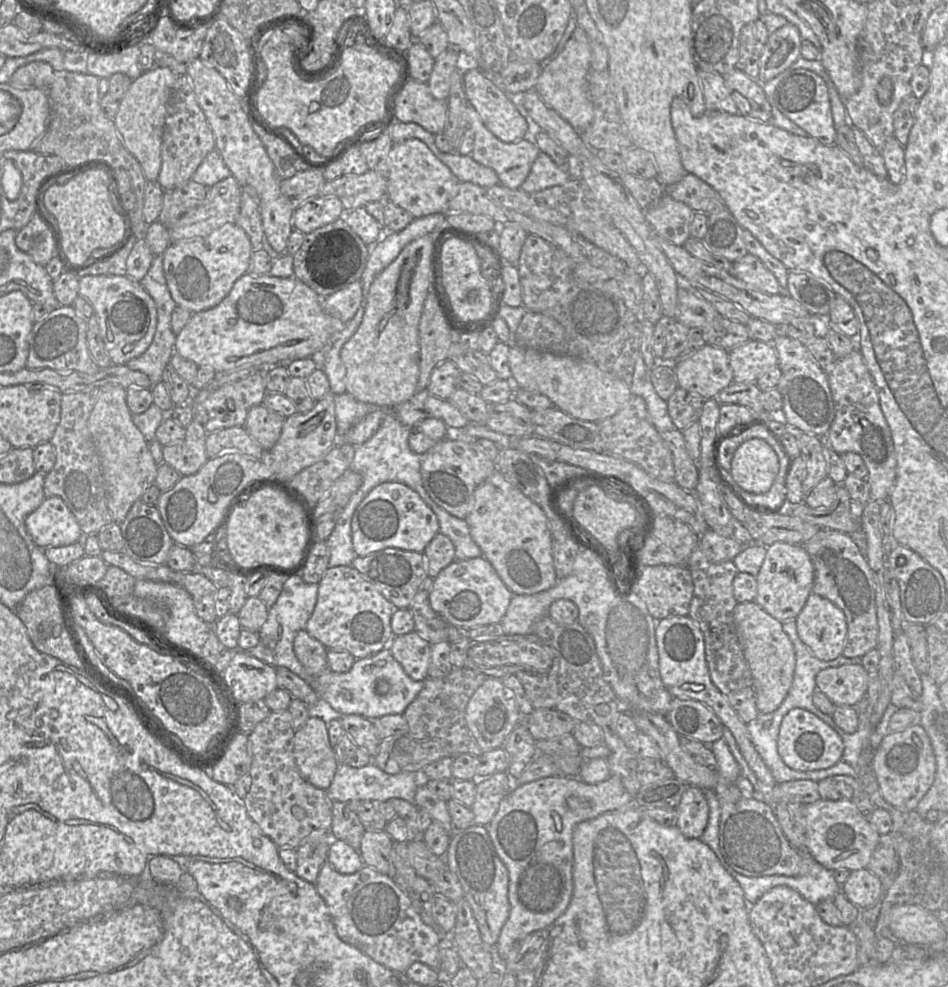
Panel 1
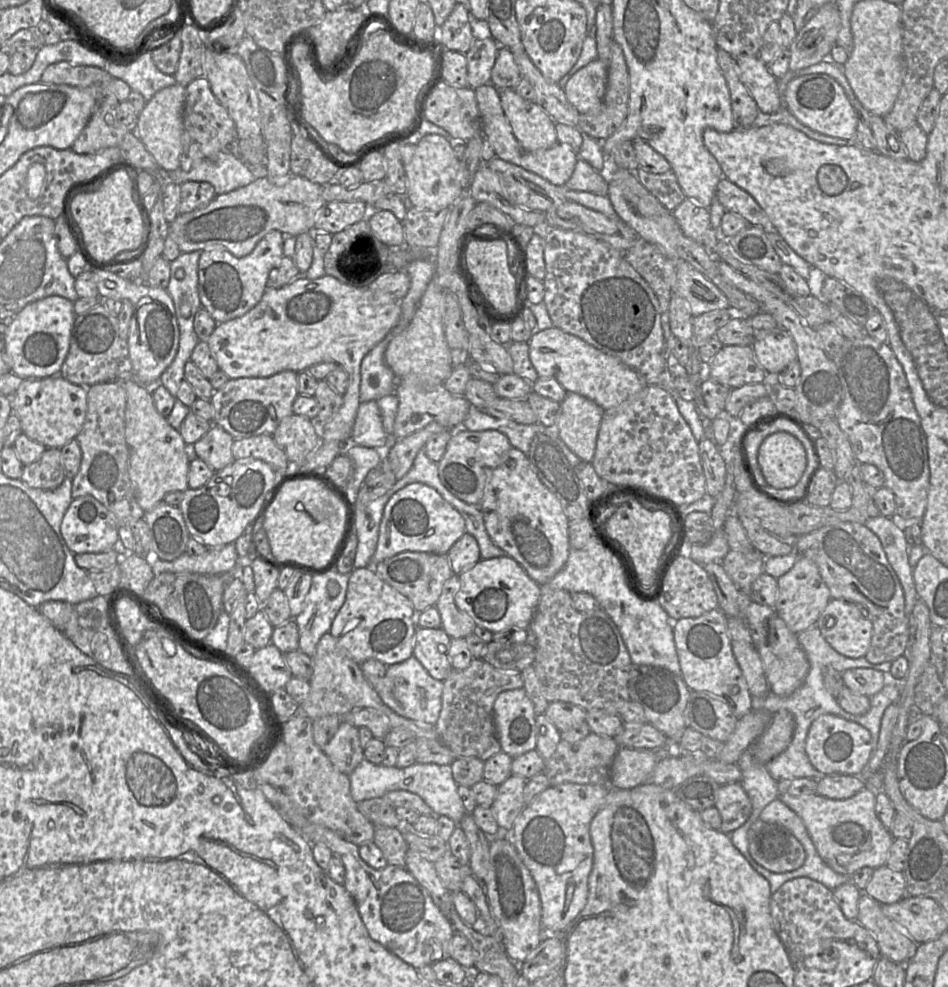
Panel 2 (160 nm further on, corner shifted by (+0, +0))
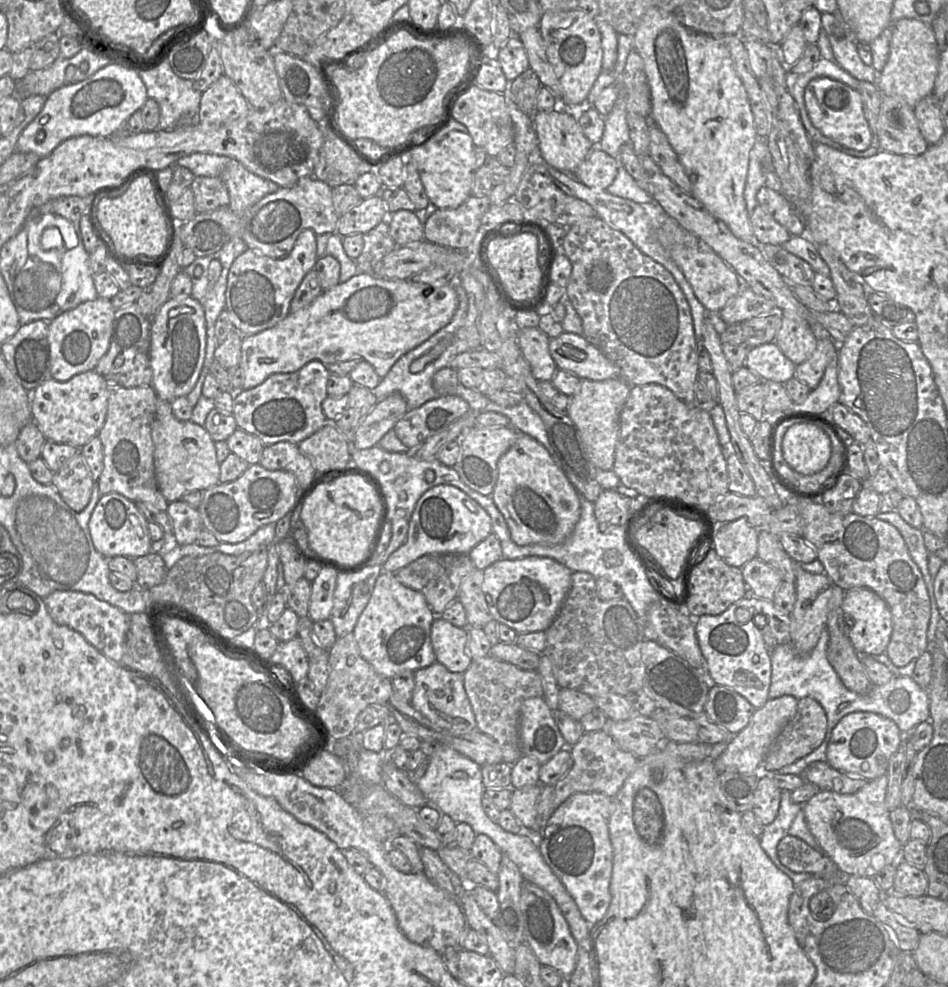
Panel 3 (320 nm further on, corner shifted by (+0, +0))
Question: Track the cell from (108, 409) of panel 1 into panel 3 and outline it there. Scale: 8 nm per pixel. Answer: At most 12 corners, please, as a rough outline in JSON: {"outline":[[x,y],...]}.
{"outline":[[159,399],[152,425],[167,501],[220,483],[216,442]]}

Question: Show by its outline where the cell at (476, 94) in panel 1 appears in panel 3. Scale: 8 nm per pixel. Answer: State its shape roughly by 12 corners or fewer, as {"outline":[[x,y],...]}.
{"outline":[[567,113],[530,118],[542,158],[573,174],[594,148]]}

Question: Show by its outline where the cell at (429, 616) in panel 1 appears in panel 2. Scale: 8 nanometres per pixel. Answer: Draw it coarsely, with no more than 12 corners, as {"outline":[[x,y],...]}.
{"outline":[[459,574],[448,579],[435,605],[451,638],[470,636],[477,626],[460,610]]}

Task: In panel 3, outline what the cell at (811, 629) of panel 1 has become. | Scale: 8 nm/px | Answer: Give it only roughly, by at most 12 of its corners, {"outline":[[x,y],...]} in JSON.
{"outline":[[868,588],[846,592],[843,631],[861,655],[885,654],[886,602]]}

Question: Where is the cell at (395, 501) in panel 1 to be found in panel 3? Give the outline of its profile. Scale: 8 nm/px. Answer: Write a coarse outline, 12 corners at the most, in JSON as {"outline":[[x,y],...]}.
{"outline":[[455,486],[418,500],[405,542],[382,567],[468,554],[491,517]]}

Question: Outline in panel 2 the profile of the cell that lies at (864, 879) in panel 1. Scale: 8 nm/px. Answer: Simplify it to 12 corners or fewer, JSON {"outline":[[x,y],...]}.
{"outline":[[874,869],[863,894],[882,905],[905,896],[902,871]]}

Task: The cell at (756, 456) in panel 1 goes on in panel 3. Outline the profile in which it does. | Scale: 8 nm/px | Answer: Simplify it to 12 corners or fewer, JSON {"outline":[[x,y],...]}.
{"outline":[[818,421],[788,428],[783,459],[811,475],[827,466],[832,452],[828,425]]}

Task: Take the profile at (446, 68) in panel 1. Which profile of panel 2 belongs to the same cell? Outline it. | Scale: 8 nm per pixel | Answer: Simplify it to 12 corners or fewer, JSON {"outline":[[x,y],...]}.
{"outline":[[492,37],[475,40],[465,53],[469,88],[491,82],[502,47]]}

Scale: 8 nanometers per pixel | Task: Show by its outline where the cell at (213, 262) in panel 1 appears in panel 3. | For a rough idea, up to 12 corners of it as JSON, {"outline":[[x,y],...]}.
{"outline":[[317,234],[291,253],[232,263],[224,311],[245,335],[272,328],[318,260]]}

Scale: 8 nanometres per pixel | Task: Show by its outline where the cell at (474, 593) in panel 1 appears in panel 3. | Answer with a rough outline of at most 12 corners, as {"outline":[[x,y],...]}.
{"outline":[[547,557],[500,560],[482,590],[492,620],[546,631],[573,572]]}

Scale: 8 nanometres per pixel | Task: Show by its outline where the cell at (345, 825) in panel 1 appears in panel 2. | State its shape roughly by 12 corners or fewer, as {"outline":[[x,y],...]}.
{"outline":[[375,827],[372,843],[389,865],[406,869],[401,829]]}

